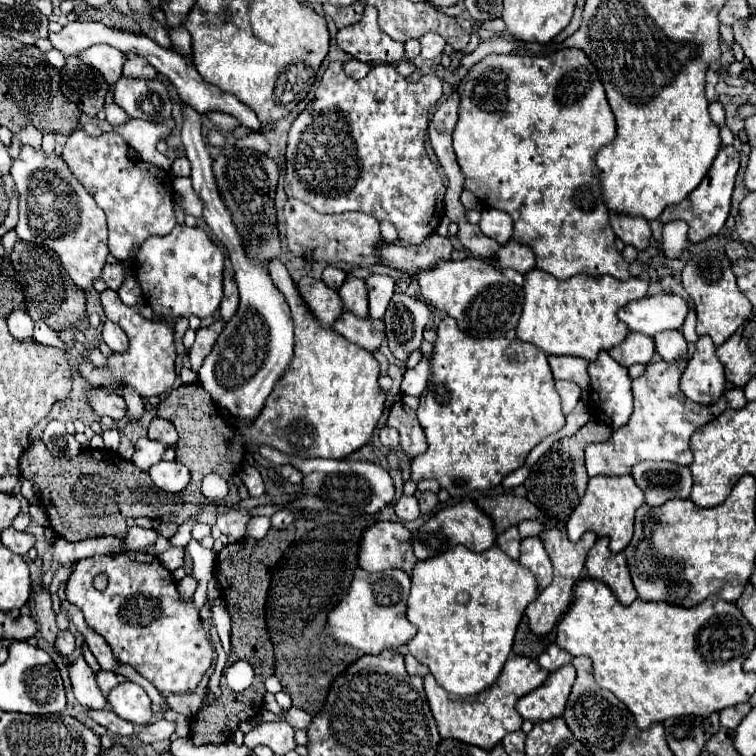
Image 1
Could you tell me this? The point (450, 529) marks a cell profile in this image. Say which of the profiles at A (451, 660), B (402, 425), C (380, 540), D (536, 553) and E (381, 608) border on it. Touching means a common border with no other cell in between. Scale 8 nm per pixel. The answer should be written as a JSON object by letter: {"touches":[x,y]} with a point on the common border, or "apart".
{"A":{"touches":[456,546]},"B":"apart","C":{"touches":[412,547]},"D":"apart","E":"apart"}

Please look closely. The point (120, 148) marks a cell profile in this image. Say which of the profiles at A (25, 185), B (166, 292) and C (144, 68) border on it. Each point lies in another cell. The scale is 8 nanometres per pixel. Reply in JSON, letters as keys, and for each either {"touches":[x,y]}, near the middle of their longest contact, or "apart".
{"A":{"touches":[92,197]},"B":{"touches":[158,234]},"C":"apart"}

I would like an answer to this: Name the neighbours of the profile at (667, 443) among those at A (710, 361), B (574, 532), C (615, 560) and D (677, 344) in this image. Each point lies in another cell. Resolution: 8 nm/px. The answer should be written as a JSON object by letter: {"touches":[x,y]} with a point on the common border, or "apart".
{"A":{"touches":[690,398]},"B":{"touches":[609,475]},"C":"apart","D":{"touches":[674,360]}}

